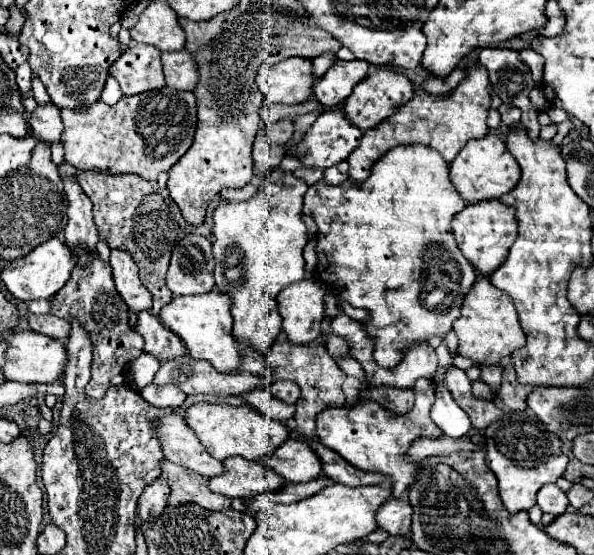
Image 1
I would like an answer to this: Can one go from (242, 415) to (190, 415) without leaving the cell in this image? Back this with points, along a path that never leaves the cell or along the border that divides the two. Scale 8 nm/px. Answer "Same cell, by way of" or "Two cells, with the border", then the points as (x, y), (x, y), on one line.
Same cell, by way of (204, 418)

